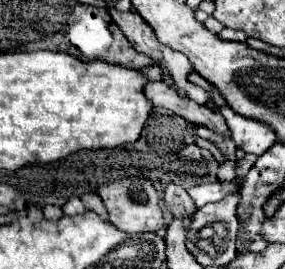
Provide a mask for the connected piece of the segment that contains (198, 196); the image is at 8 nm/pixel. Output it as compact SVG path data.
M211 182L211 184L193 186L187 192L193 198L195 206L201 208L201 206L205 206L209 202L219 202L221 198L225 198L233 190L235 190L235 184L233 182Z

